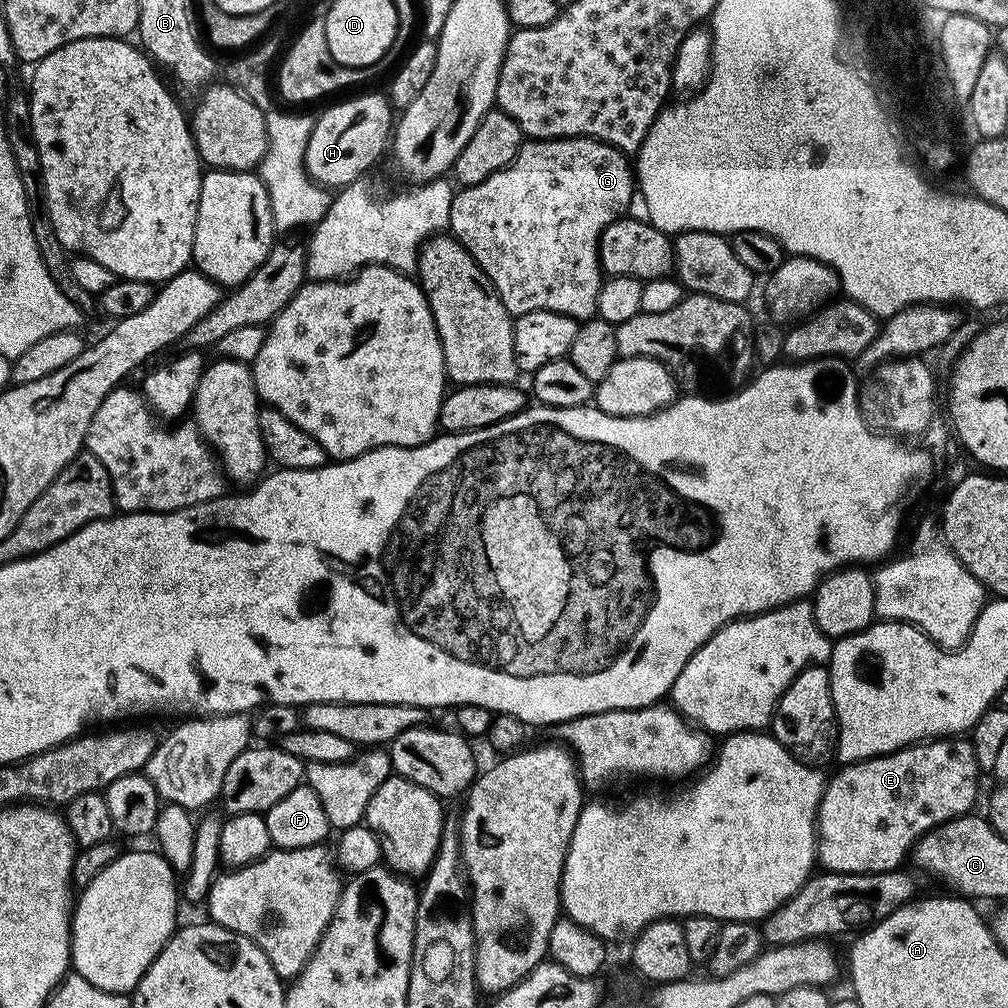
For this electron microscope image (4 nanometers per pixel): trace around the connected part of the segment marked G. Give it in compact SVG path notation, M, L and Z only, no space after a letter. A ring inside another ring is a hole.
M570 136L557 140L528 140L521 143L518 154L502 170L490 174L477 184L461 187L452 197L448 228L451 235L476 259L476 265L488 275L488 280L502 298L506 310L513 318L522 314L530 314L534 310L550 310L558 314L573 316L577 322L590 320L596 316L596 303L602 283L602 269L600 267L600 235L616 220L621 219L628 211L628 203L634 189L634 168L629 157L619 152L601 140L589 136Z

